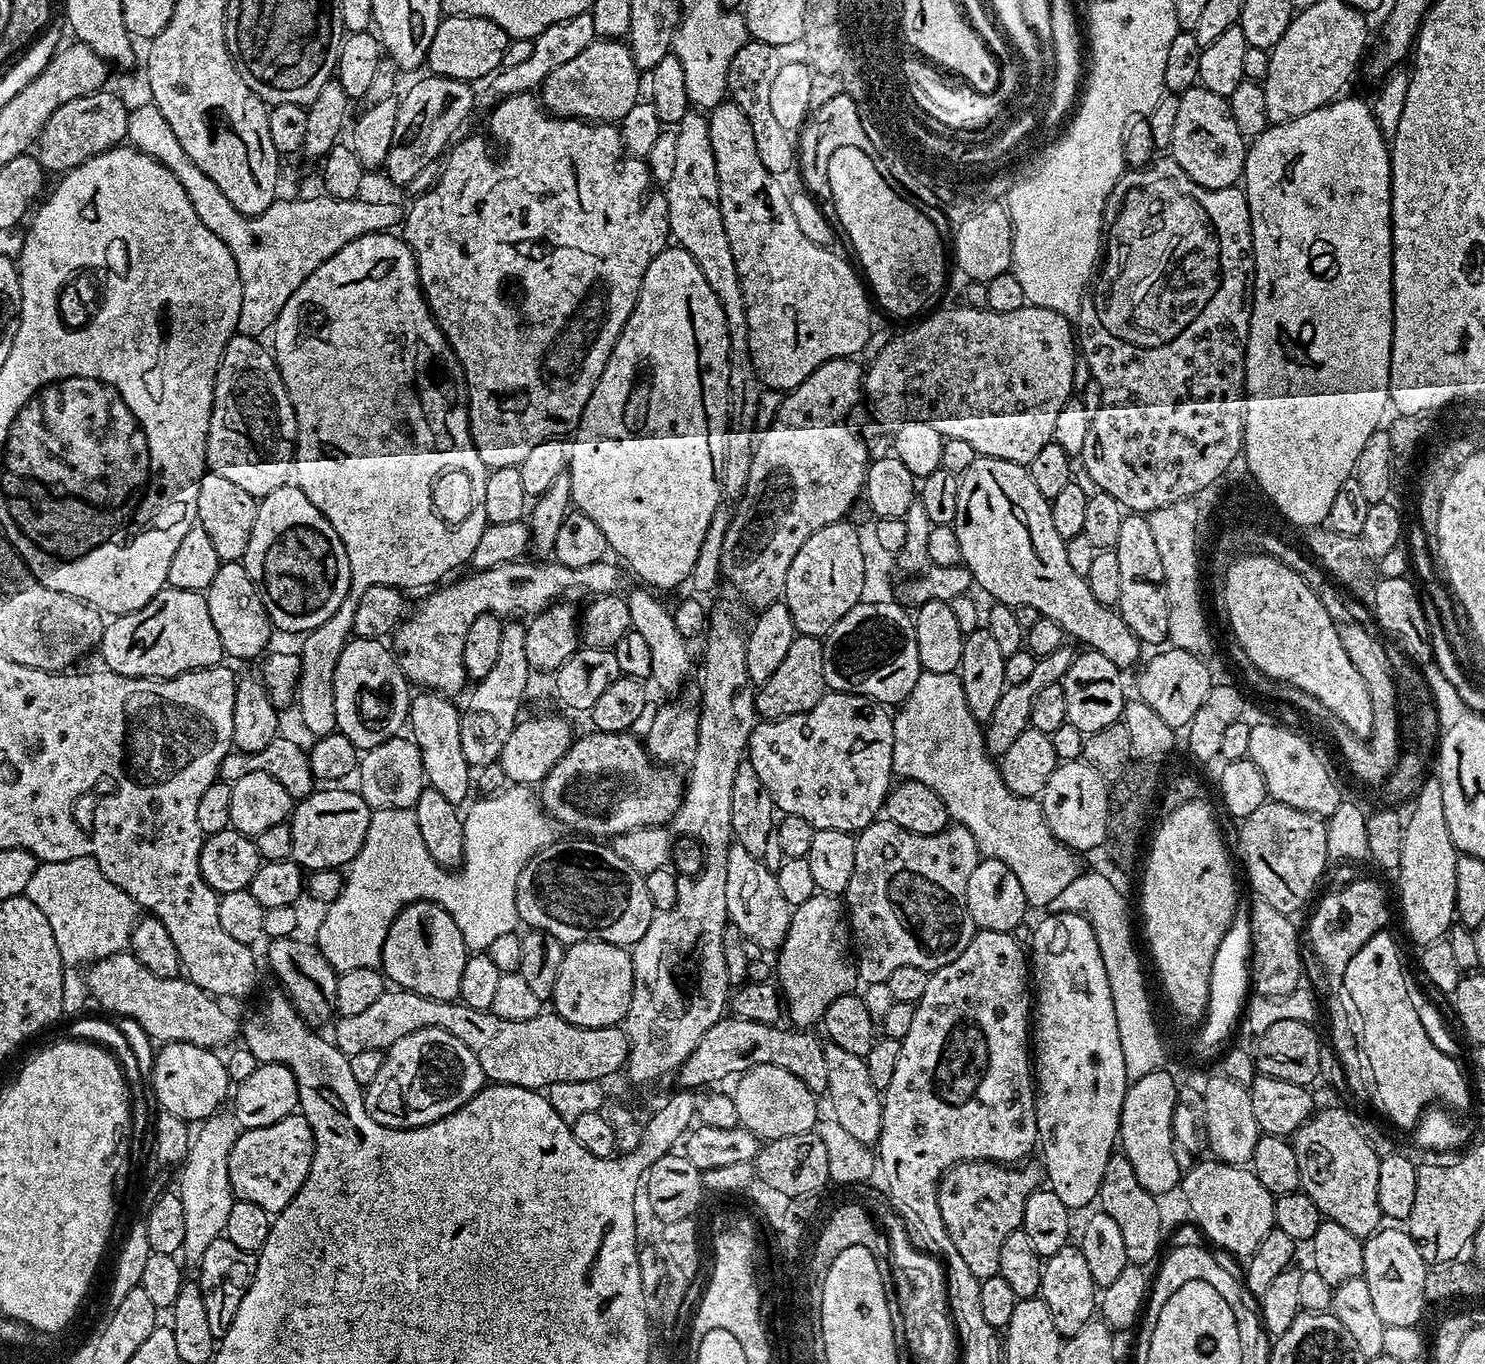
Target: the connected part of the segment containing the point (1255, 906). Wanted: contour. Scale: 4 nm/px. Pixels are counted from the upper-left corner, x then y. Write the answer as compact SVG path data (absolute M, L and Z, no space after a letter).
M1256 898L1251 901L1249 918L1252 935L1251 987L1258 996L1288 996L1295 988L1301 987L1300 971L1304 968L1300 961L1300 936L1292 925L1293 917L1274 910L1270 902Z

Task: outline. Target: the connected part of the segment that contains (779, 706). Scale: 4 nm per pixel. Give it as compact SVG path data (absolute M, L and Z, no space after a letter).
M797 634L794 642L790 642L790 650L786 650L786 658L782 658L778 670L774 670L774 674L770 674L770 678L766 678L766 682L755 689L757 717L781 720L818 706L828 688L826 674L822 670L823 657L824 641L821 637Z

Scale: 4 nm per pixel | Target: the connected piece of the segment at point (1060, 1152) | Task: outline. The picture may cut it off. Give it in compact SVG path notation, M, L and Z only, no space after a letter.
M1054 912L1045 915L1040 925L1036 924L1030 945L1030 960L1034 965L1034 1083L1036 1085L1036 1134L1038 1152L1044 1155L1044 1172L1048 1175L1047 1187L1051 1188L1058 1199L1069 1210L1084 1208L1095 1201L1100 1194L1102 1174L1106 1174L1106 1162L1118 1144L1120 1134L1120 1115L1122 1102L1128 1093L1129 1078L1126 1074L1126 1062L1122 1058L1122 1042L1118 1042L1118 1022L1114 1018L1114 998L1110 994L1110 982L1106 978L1106 966L1102 962L1102 954L1098 946L1098 938L1087 916L1078 912Z

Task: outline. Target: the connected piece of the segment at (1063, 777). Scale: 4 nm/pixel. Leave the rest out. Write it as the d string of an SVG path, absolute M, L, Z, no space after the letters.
M1083 759L1068 760L1057 768L1053 767L1050 782L1042 785L1042 791L1044 796L1041 795L1039 801L1046 822L1052 833L1067 848L1083 854L1098 847L1100 843L1103 845L1109 839L1110 788Z

